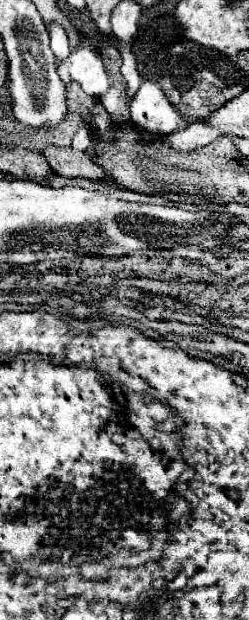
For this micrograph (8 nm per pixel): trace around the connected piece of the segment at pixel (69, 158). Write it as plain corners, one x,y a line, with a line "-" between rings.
46,146
42,150
50,168
66,178
88,178
108,182
108,176
100,166
96,166
84,152
74,150
72,146

